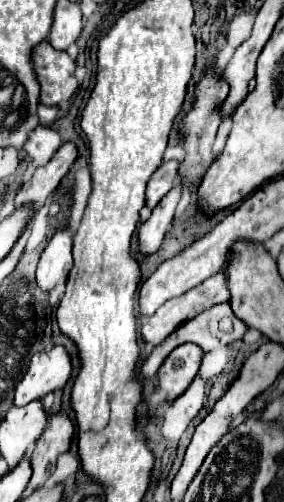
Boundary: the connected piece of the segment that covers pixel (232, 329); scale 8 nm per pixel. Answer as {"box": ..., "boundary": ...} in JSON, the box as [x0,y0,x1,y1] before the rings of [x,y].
{"box":[140,304,248,378],"boundary":[[[228,304],[212,306],[210,310],[198,314],[196,318],[192,318],[190,322],[186,322],[184,326],[180,326],[180,328],[178,328],[176,332],[172,332],[164,342],[160,342],[160,344],[152,350],[152,354],[144,360],[140,372],[142,372],[146,378],[154,376],[154,372],[158,372],[158,368],[162,366],[164,358],[166,358],[174,348],[178,348],[180,344],[194,342],[194,344],[198,344],[200,348],[204,348],[206,352],[210,352],[210,350],[216,350],[216,348],[222,348],[222,346],[230,346],[230,344],[234,344],[234,342],[240,342],[240,340],[244,338],[246,330],[248,330],[248,326],[246,326],[240,318],[234,316],[234,312],[232,312],[232,308],[230,308]]]}

